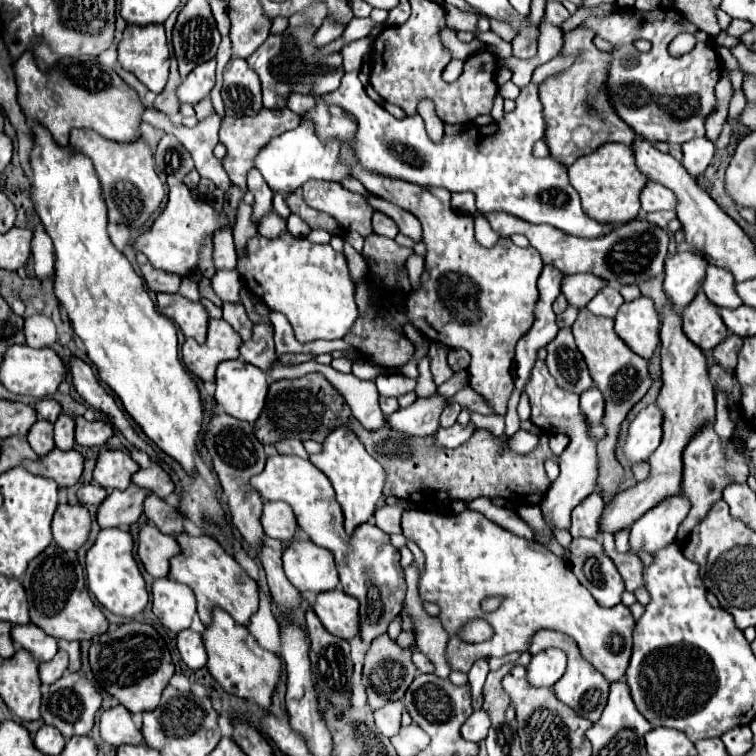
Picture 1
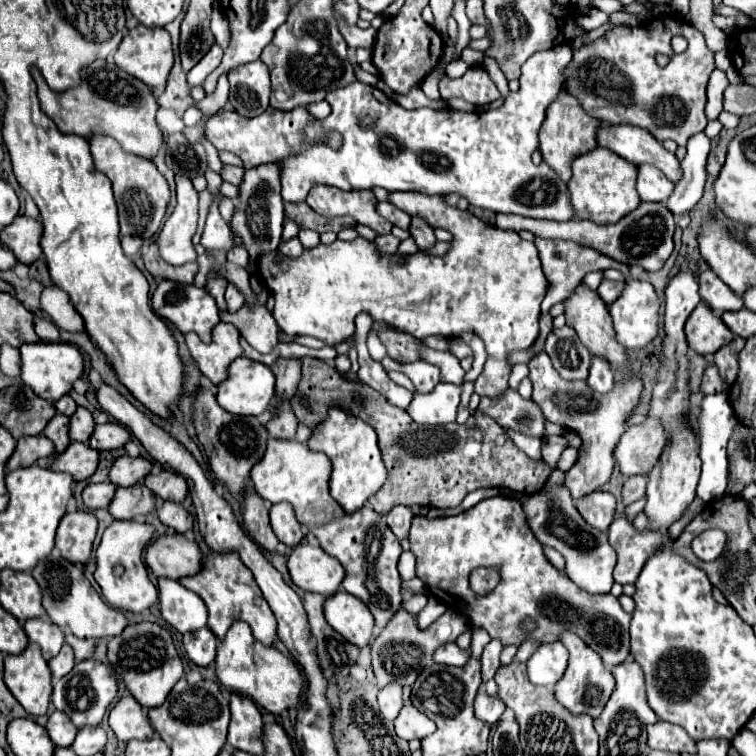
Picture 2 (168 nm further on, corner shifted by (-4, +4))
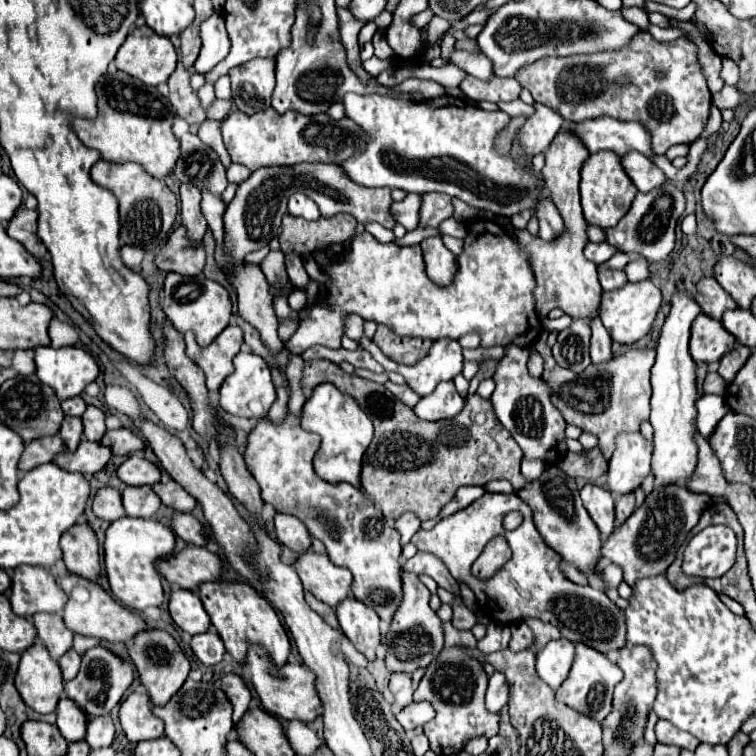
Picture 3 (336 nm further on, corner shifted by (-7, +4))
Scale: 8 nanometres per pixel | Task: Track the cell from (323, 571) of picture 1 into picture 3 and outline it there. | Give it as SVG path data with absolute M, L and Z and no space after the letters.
M320 541L319 546L314 545L314 548L311 547L308 552L298 556L294 570L298 572L304 590L312 592L318 600L326 602L332 608L336 608L336 604L350 594L350 570L332 564Z

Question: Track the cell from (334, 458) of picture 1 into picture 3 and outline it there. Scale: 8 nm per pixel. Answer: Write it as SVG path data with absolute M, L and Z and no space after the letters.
M318 384L312 392L312 398L304 404L302 428L316 432L322 438L320 450L314 458L316 474L330 484L348 482L354 488L360 488L362 456L374 438L374 428L370 418L354 402L354 398L342 394L334 384Z

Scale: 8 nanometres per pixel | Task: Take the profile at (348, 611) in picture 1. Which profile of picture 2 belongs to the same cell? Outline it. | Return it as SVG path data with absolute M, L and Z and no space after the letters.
M339 590L325 602L325 620L357 648L365 648L371 642L375 624L373 614L359 598L345 590Z

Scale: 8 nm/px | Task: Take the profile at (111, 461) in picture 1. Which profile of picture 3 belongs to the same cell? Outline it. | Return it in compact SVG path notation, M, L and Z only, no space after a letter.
M130 456L122 466L118 468L118 478L124 484L130 486L142 486L142 484L154 484L160 480L160 468L146 458Z

